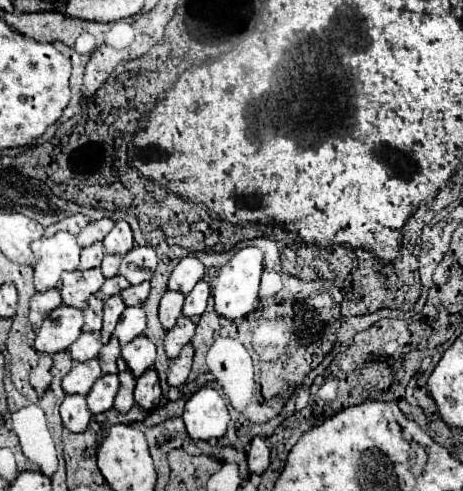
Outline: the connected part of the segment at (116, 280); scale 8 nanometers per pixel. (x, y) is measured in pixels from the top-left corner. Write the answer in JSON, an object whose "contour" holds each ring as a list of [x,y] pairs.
{"contour":[[[115,275],[115,277],[111,277],[111,279],[105,279],[103,287],[97,291],[97,297],[99,297],[101,301],[107,301],[111,295],[119,293],[119,291],[125,289],[125,287],[129,287],[129,281],[127,281],[123,275]]]}

